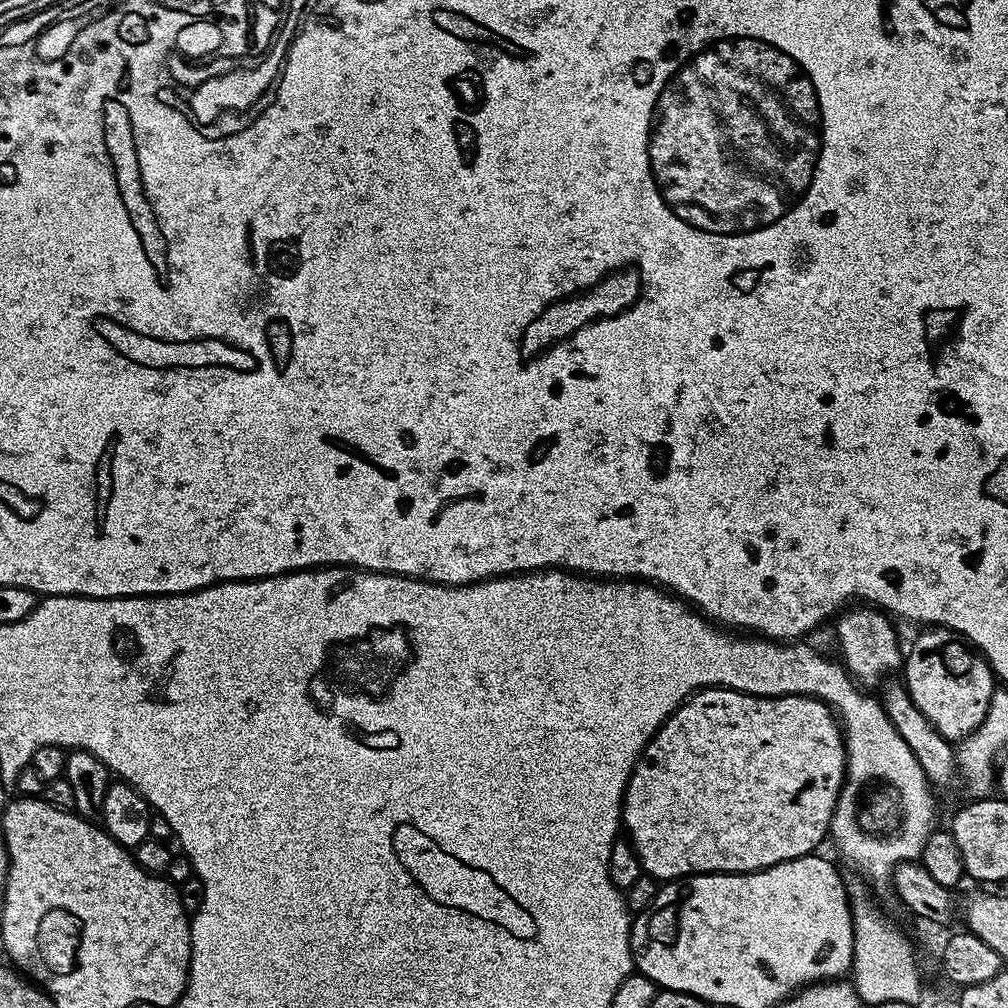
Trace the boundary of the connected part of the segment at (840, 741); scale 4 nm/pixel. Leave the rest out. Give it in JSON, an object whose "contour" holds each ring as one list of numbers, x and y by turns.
{"contour":[[702,688,692,693,668,721,652,735,652,741,644,747,644,754,636,761,628,788,624,792,622,824,628,833,627,839,636,849,640,867,657,882,678,880,693,874,706,872,761,872,775,864,794,858,811,856,829,835,832,815,836,813,836,803,840,789,845,782,844,737,841,725,831,708,815,696,751,696,729,688]]}

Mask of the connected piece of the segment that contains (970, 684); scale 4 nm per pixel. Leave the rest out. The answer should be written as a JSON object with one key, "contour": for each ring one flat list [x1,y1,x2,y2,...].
{"contour":[[932,626,921,632,924,633,913,642,912,649,909,652,907,649,903,657,902,683,908,689,914,706,918,706,918,710,930,718,938,734,950,742,956,742,968,733,975,732,984,720,990,699,987,682,980,680,985,669,977,653,952,629]]}

